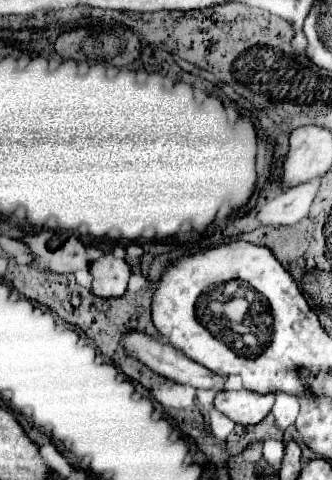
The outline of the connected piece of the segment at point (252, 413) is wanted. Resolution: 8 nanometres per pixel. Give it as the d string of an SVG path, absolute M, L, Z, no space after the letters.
M222 390L214 398L214 408L238 424L256 424L268 416L274 406L274 394L258 394L252 390Z

